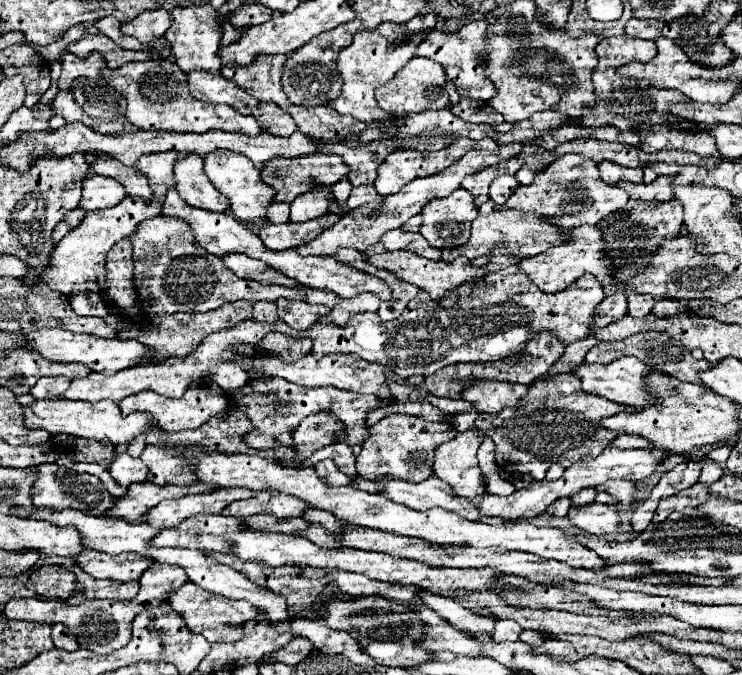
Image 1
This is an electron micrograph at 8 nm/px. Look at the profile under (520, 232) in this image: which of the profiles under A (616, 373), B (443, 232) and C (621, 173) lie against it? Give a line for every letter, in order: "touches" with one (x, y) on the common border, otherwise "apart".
A: apart
B: touches (468, 237)
C: apart

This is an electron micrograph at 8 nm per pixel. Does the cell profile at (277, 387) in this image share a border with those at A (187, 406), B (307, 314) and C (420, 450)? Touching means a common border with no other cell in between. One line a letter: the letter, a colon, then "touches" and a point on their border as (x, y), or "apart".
A: touches (227, 400)
B: apart
C: touches (368, 437)

